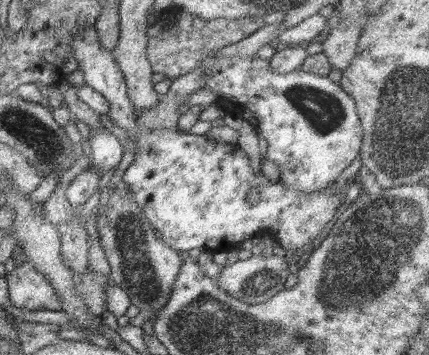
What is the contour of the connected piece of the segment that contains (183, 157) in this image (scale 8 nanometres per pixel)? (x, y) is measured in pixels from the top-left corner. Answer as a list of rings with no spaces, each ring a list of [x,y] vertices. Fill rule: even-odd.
[[[174,128],[134,134],[133,137],[135,156],[124,172],[123,181],[133,198],[142,206],[148,221],[162,234],[161,239],[178,252],[200,248],[213,252],[229,251],[246,239],[272,236],[280,252],[286,256],[300,255],[300,251],[304,251],[312,241],[318,239],[320,233],[324,233],[328,223],[336,218],[336,211],[345,206],[345,192],[338,191],[336,185],[330,184],[316,193],[302,193],[278,181],[272,183],[263,174],[256,175],[250,166],[250,159],[237,143],[212,141],[206,136],[188,134]],[[252,188],[256,188],[260,195],[256,206],[246,202]]]

